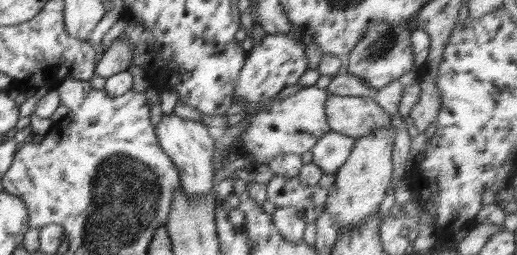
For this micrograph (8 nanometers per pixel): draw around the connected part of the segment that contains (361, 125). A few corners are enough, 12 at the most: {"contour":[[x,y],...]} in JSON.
{"contour":[[329,95],[327,124],[357,139],[392,116],[363,96]]}

